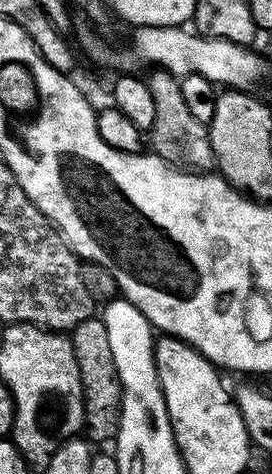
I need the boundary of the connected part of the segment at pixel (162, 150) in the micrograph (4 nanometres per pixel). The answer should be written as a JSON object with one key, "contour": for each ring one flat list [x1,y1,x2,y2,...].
{"contour":[[160,69,152,73,154,75,148,76,147,79,151,97,155,97,155,125,151,132,152,150,174,167,192,169,197,173,208,172,214,166,208,126,195,121,195,116,187,110,178,76]]}

